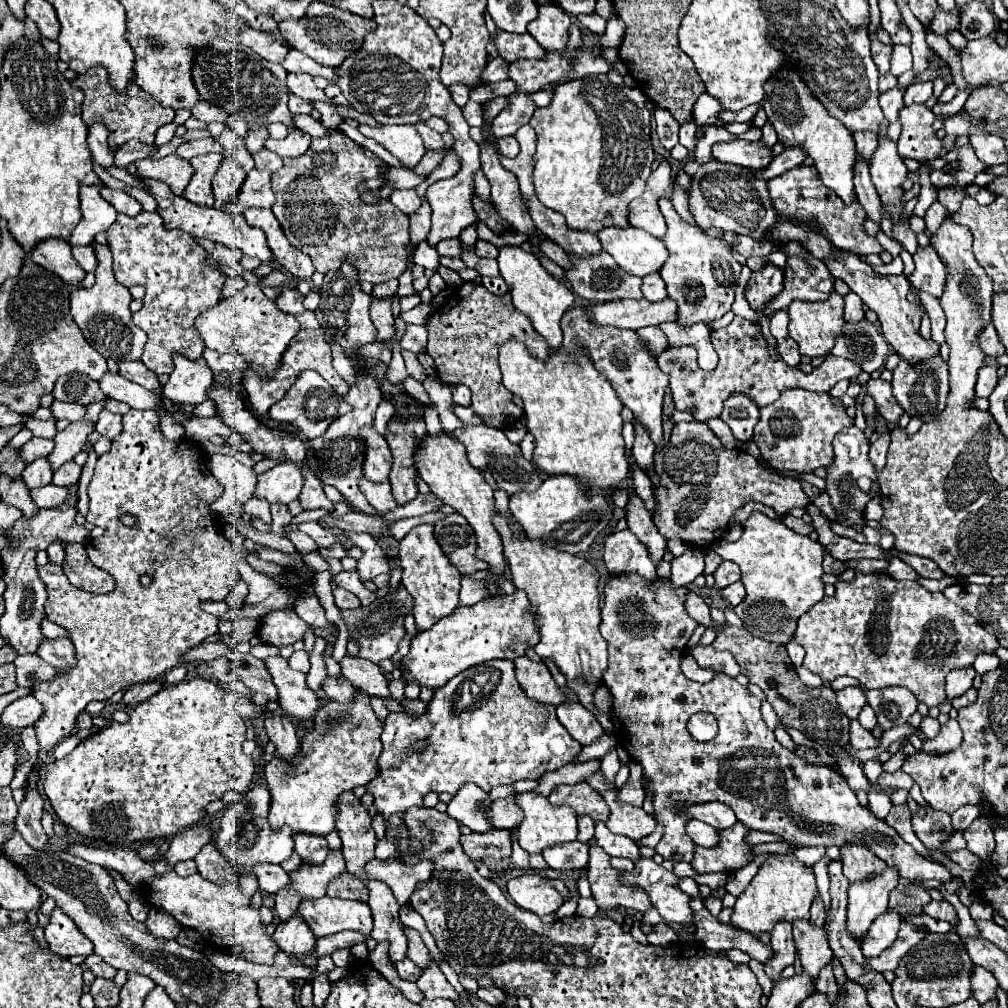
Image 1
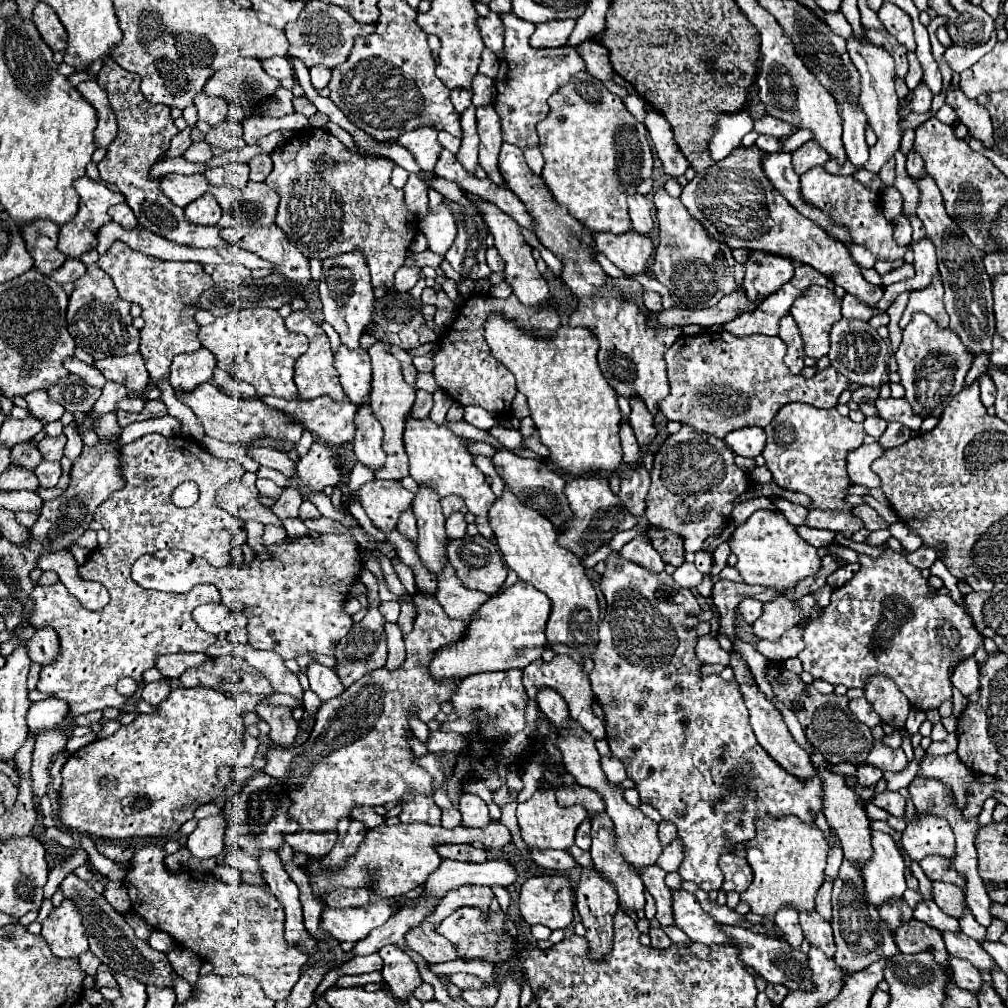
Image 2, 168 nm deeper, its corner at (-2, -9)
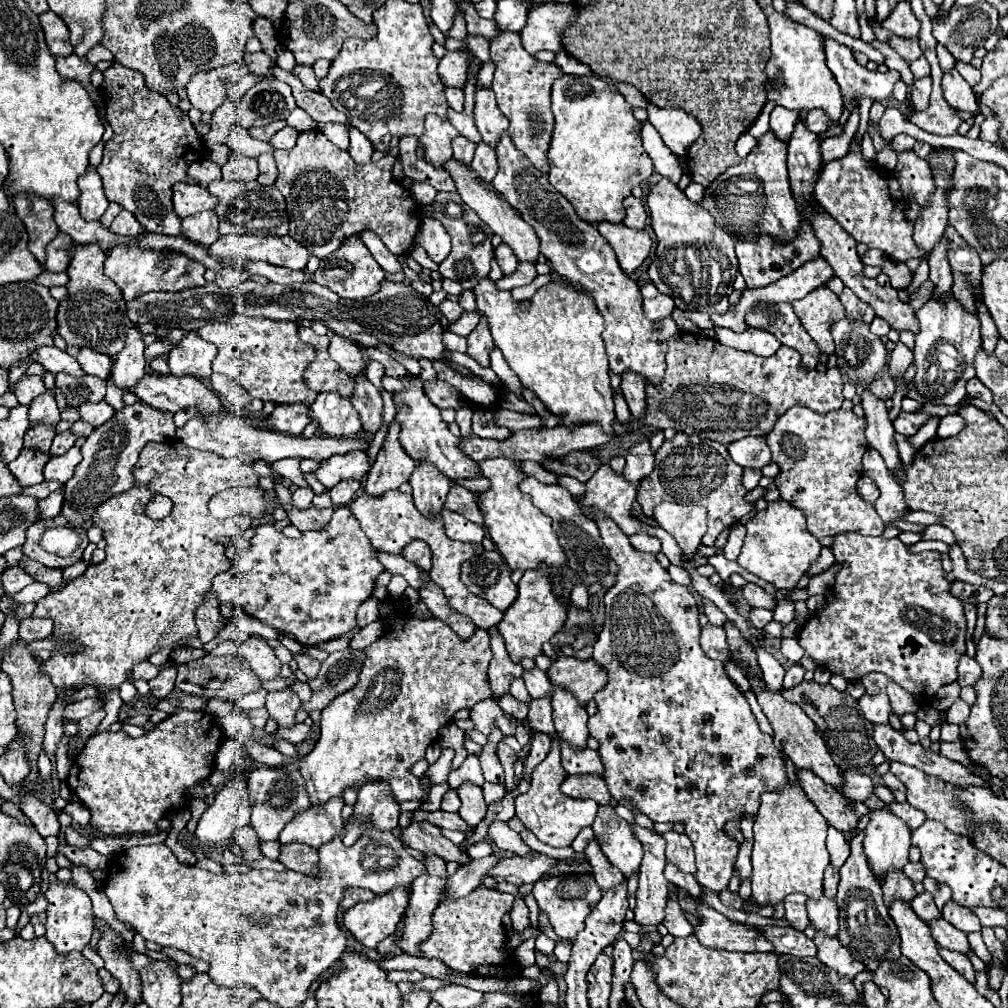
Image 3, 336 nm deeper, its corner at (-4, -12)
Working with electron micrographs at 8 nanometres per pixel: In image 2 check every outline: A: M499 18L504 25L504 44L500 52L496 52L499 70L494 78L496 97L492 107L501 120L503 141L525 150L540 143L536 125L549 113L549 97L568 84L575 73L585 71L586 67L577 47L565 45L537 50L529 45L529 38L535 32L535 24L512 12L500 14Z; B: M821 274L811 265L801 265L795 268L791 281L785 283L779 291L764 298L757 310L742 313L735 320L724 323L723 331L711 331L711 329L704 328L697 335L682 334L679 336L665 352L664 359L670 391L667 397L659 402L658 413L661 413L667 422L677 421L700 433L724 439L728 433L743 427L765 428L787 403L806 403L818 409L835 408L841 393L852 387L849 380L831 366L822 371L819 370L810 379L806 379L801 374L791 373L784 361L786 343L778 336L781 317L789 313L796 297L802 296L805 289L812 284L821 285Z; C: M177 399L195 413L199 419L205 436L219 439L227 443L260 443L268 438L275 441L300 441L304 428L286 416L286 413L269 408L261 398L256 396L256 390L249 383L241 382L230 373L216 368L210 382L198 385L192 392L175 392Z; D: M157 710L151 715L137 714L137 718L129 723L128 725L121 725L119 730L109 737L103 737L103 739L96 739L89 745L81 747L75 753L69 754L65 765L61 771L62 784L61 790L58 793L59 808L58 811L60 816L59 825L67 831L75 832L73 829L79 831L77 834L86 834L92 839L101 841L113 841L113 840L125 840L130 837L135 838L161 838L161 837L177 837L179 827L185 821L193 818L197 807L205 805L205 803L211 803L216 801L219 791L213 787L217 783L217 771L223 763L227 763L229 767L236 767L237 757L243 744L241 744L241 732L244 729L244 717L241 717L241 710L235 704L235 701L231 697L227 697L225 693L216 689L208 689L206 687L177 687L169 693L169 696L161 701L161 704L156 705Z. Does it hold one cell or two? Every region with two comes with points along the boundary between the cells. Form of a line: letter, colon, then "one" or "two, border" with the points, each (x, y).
A: one
B: two, border (723, 331), (738, 337), (751, 334), (777, 336)
C: two, border (210, 381), (230, 396), (239, 398), (256, 397)
D: one

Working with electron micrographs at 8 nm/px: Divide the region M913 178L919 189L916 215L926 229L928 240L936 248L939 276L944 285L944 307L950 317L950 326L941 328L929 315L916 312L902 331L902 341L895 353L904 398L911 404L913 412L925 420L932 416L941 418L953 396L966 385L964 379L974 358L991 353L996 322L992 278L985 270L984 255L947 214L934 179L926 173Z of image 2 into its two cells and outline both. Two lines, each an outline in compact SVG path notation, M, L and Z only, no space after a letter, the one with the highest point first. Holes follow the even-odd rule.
M926 173L913 178L919 189L916 215L926 229L928 240L933 242L936 248L939 276L944 285L944 307L950 317L950 329L957 333L974 358L981 354L989 355L996 334L996 322L993 313L992 278L985 270L984 255L973 246L969 237L966 237L947 214L943 197L934 179Z
M920 312L912 315L911 321L902 331L902 341L895 358L901 376L900 385L905 391L904 398L911 404L913 412L924 420L932 416L941 418L953 396L959 394L966 385L964 379L974 361L973 354L950 326L938 327L929 315Z

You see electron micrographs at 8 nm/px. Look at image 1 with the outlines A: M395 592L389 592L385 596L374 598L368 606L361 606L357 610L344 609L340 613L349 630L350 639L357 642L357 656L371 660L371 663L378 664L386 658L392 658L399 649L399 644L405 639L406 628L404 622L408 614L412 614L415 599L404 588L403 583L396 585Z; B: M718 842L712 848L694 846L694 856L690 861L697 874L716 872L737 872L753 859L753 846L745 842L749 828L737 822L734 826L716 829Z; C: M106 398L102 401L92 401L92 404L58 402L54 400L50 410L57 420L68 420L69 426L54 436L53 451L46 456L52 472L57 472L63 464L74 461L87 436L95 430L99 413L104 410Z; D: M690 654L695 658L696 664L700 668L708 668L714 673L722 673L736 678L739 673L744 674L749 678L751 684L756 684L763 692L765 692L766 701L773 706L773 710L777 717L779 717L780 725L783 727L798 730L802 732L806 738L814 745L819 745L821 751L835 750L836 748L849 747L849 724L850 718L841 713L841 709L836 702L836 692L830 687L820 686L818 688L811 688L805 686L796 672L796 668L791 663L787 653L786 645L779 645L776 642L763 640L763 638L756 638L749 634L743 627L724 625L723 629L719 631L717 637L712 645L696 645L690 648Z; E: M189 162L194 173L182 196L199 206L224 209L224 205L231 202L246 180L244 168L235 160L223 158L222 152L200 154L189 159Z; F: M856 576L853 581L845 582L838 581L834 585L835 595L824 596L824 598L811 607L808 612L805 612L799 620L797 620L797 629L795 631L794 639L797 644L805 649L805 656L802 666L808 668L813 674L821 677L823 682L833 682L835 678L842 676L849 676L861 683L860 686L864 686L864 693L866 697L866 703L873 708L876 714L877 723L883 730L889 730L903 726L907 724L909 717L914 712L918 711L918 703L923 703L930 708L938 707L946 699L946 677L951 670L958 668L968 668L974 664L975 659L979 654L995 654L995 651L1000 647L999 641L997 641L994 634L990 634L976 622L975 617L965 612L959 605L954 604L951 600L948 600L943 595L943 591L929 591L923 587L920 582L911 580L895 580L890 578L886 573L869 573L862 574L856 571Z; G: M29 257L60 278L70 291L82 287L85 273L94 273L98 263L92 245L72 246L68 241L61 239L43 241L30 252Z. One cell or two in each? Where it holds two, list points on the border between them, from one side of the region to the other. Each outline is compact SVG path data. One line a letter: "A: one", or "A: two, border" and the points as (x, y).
A: one
B: one
C: two, border (87, 405), (86, 414), (83, 418), (81, 420), (73, 420), (70, 423)
D: two, border (711, 645), (719, 650), (727, 650), (734, 657), (740, 672)
E: two, border (223, 158), (211, 181), (214, 206)
F: two, border (865, 689), (903, 685), (918, 702)
G: two, border (72, 246), (71, 252), (74, 259), (86, 272)

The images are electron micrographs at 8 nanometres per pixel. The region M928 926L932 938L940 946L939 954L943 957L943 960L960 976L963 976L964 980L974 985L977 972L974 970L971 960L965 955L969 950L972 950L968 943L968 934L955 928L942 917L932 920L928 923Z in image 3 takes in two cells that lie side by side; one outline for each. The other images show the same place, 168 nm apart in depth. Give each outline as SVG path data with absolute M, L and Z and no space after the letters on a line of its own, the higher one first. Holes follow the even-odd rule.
M942 917L932 920L932 922L928 923L928 926L932 938L937 941L937 945L940 947L953 950L954 952L960 952L961 954L967 954L969 950L972 950L971 945L968 943L968 934L955 928L955 926L949 924Z
M943 947L939 948L939 954L953 970L963 976L964 980L973 985L975 984L977 972L974 970L971 960L965 954L947 950L947 948Z

